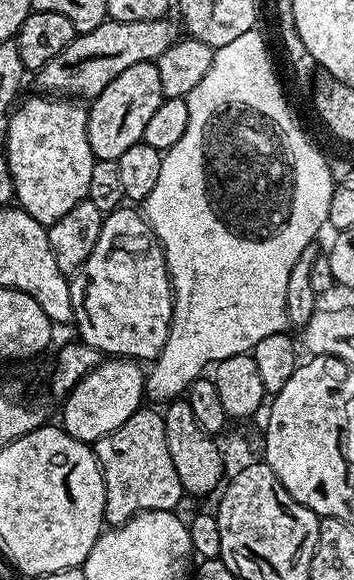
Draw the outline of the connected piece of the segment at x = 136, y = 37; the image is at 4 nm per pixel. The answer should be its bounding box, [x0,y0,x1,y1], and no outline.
[36,17,178,101]

